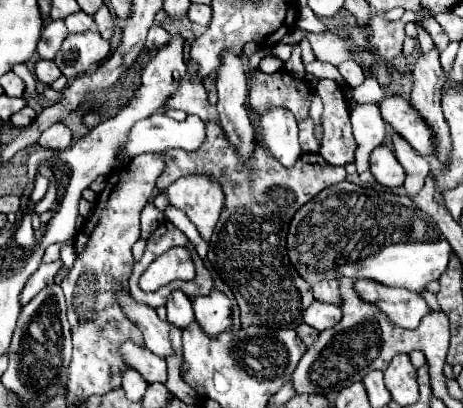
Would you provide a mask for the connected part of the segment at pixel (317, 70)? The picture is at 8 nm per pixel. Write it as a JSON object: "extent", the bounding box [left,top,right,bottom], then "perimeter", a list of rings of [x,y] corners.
{"extent":[305,60,341,84],"perimeter":[[[315,60],[313,64],[307,64],[305,66],[305,72],[317,76],[317,78],[331,78],[335,80],[337,84],[341,84],[341,74],[337,72],[337,68],[329,62],[321,62],[321,60]]]}

